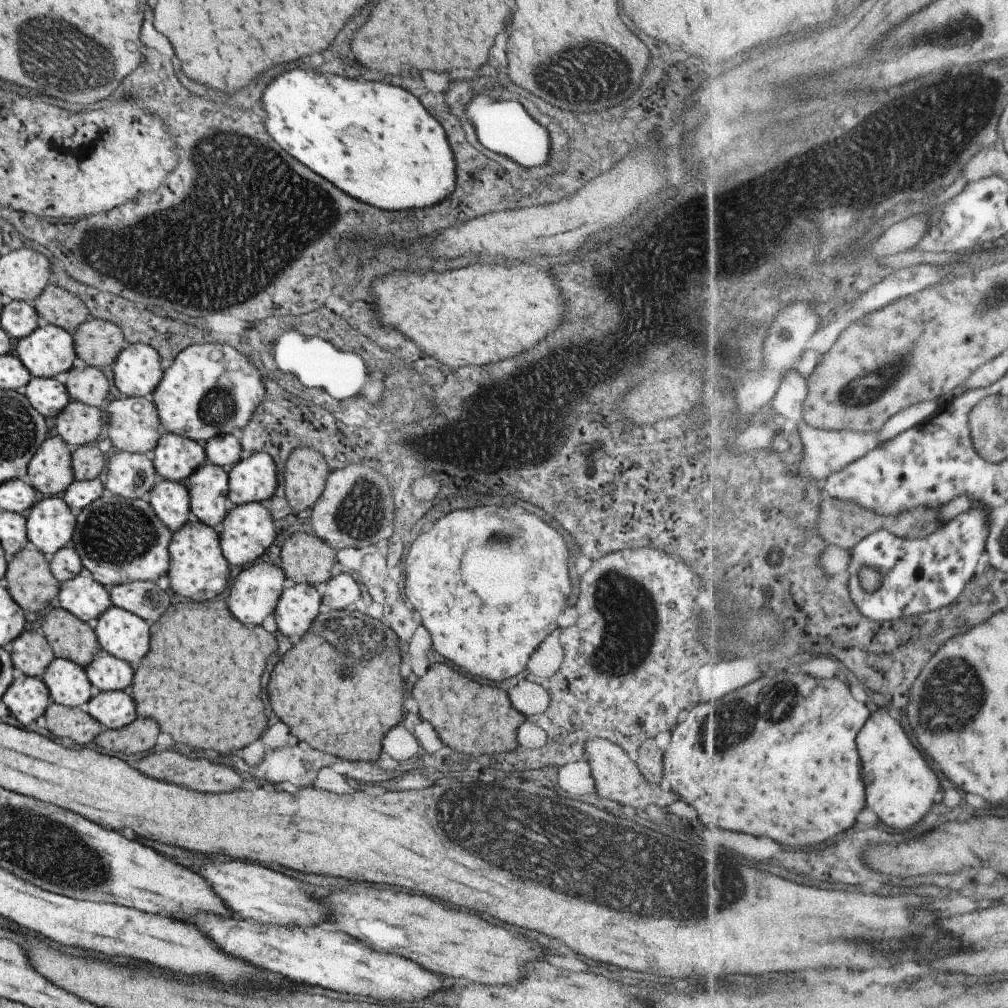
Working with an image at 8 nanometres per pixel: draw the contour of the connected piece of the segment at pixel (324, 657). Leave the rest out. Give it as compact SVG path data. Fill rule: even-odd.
M347 609L321 611L310 624L308 632L300 638L300 644L284 656L284 660L292 660L292 664L280 660L270 678L268 692L276 716L290 726L292 734L300 742L304 740L312 748L336 756L344 754L342 758L352 762L379 761L382 755L380 742L386 732L401 723L402 704L407 696L405 680L400 678L400 644L396 644L396 636L389 626L384 626L380 620L370 618L366 613ZM308 636L310 646L304 642ZM350 692L360 692L356 698L366 692L360 700L360 708ZM322 702L326 702L326 726L322 726Z

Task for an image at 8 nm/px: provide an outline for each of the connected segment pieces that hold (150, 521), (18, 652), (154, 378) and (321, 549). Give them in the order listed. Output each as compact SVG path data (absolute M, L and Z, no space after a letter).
M104 489L102 496L75 513L76 528L69 546L76 550L83 569L106 588L126 582L158 582L168 573L168 546L173 533L156 518L152 506L143 499L126 499Z
M27 630L12 642L10 656L15 669L36 678L44 675L48 664L55 658L46 638L39 631Z
M131 344L114 360L114 385L127 397L152 394L164 373L160 354L146 344Z
M311 531L292 533L275 551L284 576L295 583L327 582L339 565L337 551Z

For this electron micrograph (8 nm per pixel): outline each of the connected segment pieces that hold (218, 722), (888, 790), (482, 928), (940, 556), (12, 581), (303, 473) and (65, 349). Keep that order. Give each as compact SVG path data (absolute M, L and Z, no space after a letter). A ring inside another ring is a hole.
M220 598L171 605L150 626L152 648L148 656L134 668L132 680L131 698L134 700L137 717L152 716L160 724L160 730L168 732L176 742L190 742L196 750L214 750L226 756L258 740L266 728L264 702L260 698L260 678L264 674L268 656L278 648L274 634L266 632L262 626L248 628L240 624L230 614L227 602Z
M888 708L872 713L872 720L864 732L860 732L860 750L868 776L868 806L874 808L886 824L910 831L936 804L936 794L942 788L938 774Z
M356 886L346 892L336 890L324 898L324 902L334 912L334 916L330 916L332 922L326 923L329 928L364 942L376 952L404 956L428 972L452 980L464 978L486 986L516 984L524 978L524 966L528 962L546 958L534 940L530 942L522 934L490 924L464 910L448 908L428 896L408 896L406 892L368 886L360 890L360 886Z
M974 507L966 513L955 517L942 530L938 530L936 534L928 536L924 539L908 540L890 532L890 530L878 530L875 534L868 536L866 540L860 542L858 546L852 549L851 563L849 564L850 577L847 578L851 598L853 602L858 604L858 608L868 614L874 620L898 620L898 618L906 618L906 616L918 616L924 612L932 612L932 610L940 610L940 608L950 607L960 599L960 594L964 594L968 584L978 574L978 566L980 566L980 558L982 554L988 550L988 538L992 534L990 530L990 512L986 512L984 508ZM864 566L874 566L882 572L884 576L884 584L878 592L866 592L862 588L860 570Z
M31 543L10 560L5 578L10 596L26 612L40 614L60 591L60 583L49 568L49 558Z
M296 448L286 461L284 490L293 512L312 508L324 493L330 474L326 460L314 448Z
M43 323L26 338L20 338L16 354L32 377L45 378L67 372L77 357L73 336L49 323Z

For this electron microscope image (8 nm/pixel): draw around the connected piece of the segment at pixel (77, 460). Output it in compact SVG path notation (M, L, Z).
M95 443L74 448L71 458L75 481L100 478L102 472L105 471L106 462L103 453Z

